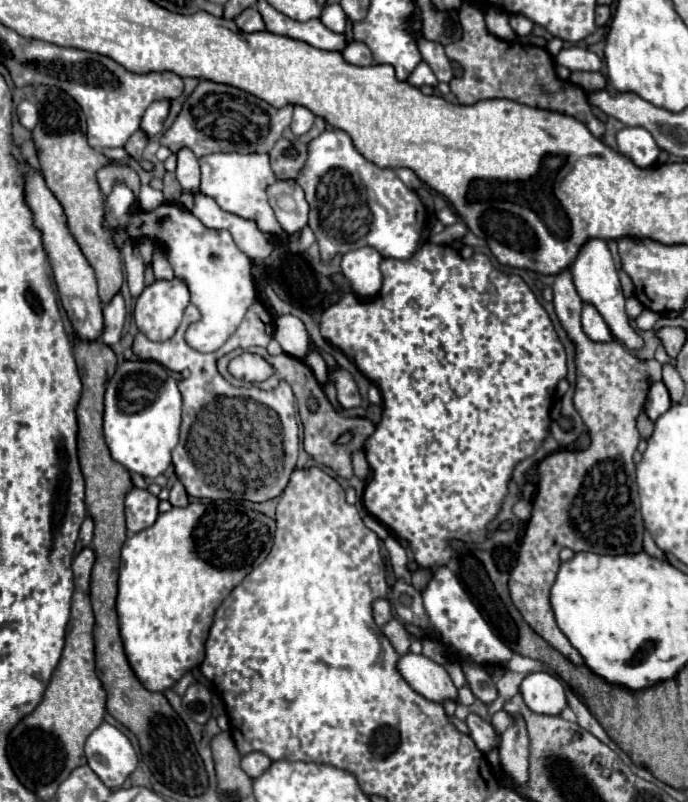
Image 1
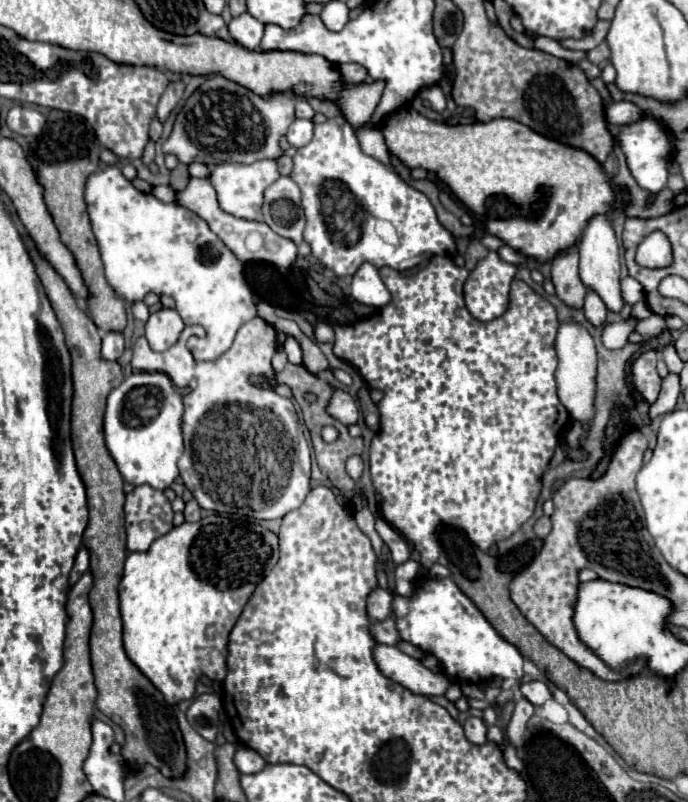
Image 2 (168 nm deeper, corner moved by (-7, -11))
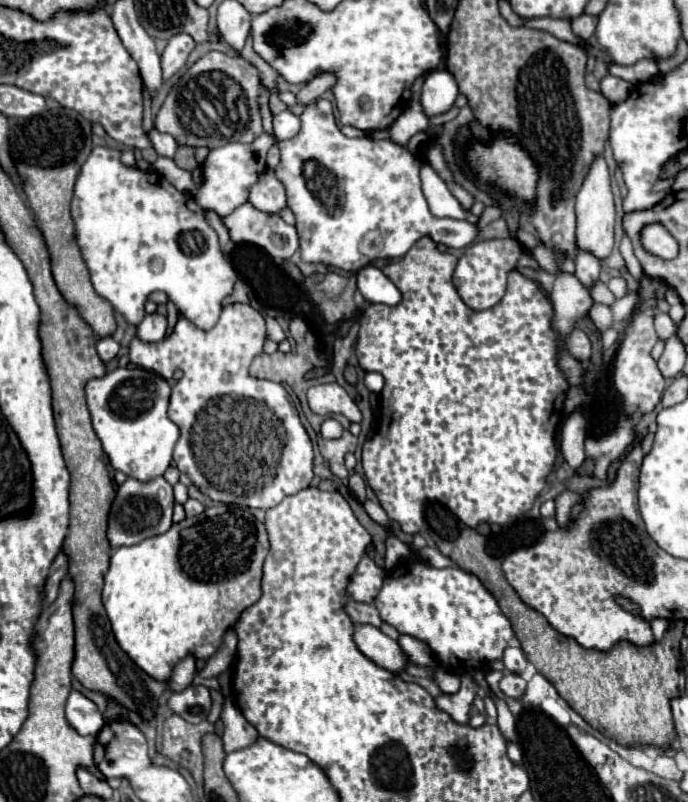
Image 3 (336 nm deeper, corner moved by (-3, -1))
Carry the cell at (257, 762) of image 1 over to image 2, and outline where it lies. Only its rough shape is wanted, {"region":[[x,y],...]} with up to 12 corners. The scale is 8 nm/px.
{"region":[[238,746],[236,766],[242,774],[258,774],[266,762],[258,752]]}

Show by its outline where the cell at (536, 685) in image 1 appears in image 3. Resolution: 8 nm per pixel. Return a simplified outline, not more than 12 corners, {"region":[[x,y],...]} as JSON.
{"region":[[508,646],[502,662],[508,672],[522,672],[528,664],[520,646]]}

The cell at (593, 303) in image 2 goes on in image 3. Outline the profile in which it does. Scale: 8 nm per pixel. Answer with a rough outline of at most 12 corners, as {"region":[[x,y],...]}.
{"region":[[578,250],[576,278],[590,286],[600,274],[600,258]]}

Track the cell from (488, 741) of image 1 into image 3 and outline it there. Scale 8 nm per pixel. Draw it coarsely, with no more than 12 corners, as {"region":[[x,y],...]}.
{"region":[[466,674],[456,694],[436,696],[436,706],[466,724],[478,684]]}

